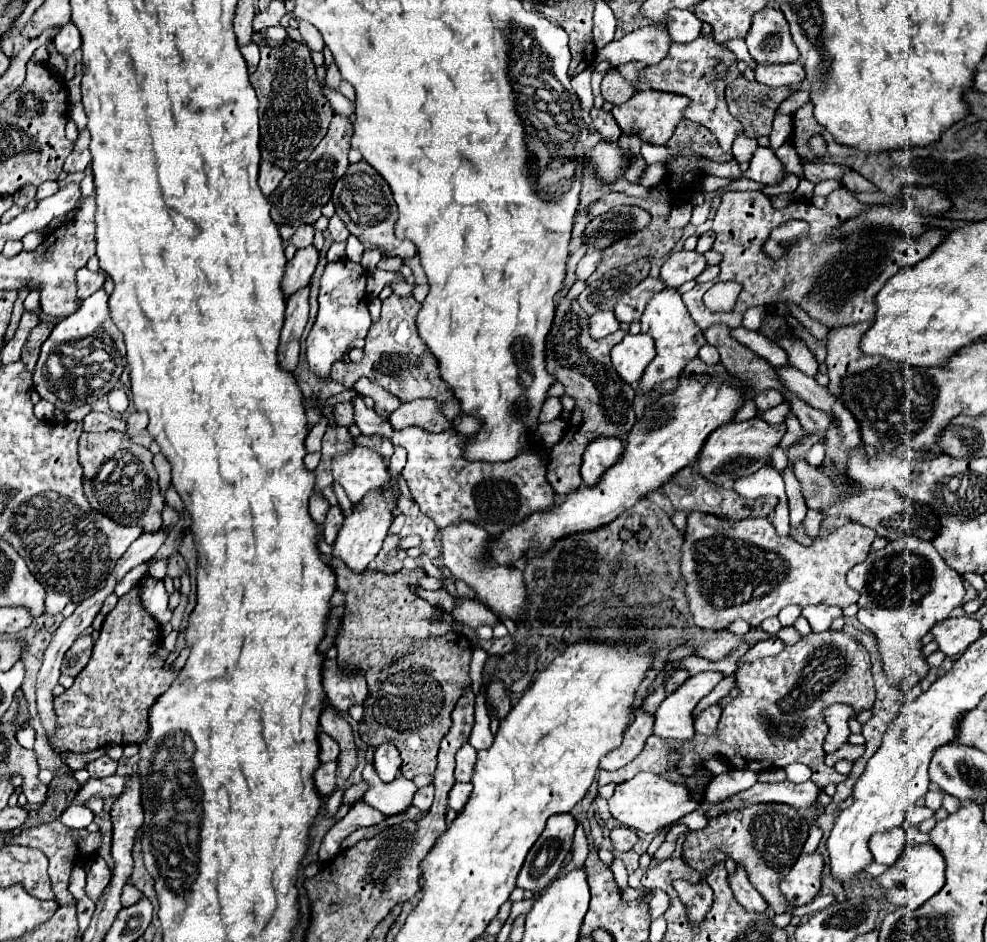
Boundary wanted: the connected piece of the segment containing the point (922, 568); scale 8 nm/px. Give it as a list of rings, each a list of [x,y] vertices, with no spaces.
[[[903,536],[883,550],[869,552],[865,562],[847,574],[847,584],[861,592],[857,620],[877,638],[887,682],[891,686],[907,686],[909,678],[915,678],[915,684],[921,682],[929,674],[929,664],[921,654],[921,638],[953,608],[961,606],[965,596],[961,576],[943,562],[931,542]]]

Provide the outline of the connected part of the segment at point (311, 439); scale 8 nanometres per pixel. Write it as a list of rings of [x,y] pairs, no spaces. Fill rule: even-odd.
[[[321,416],[319,424],[309,432],[309,436],[307,436],[307,440],[305,440],[307,452],[319,452],[319,450],[321,450],[321,438],[323,438],[323,434],[325,434],[325,428],[327,428],[327,418]]]

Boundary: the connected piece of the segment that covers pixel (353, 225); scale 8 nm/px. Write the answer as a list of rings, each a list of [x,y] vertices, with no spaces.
[[[365,160],[351,164],[347,172],[337,180],[333,188],[331,202],[335,204],[337,216],[347,224],[349,232],[361,240],[365,248],[377,248],[385,256],[399,256],[399,258],[413,258],[417,248],[411,240],[399,240],[393,234],[393,226],[397,220],[397,204],[393,200],[389,184],[371,168]]]

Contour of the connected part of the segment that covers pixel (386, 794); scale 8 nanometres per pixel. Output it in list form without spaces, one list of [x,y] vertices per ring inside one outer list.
[[[365,764],[363,780],[367,782],[367,790],[363,800],[373,808],[381,810],[385,816],[395,816],[411,806],[415,792],[419,790],[411,780],[399,776],[391,784],[383,784],[373,768],[373,764]]]

